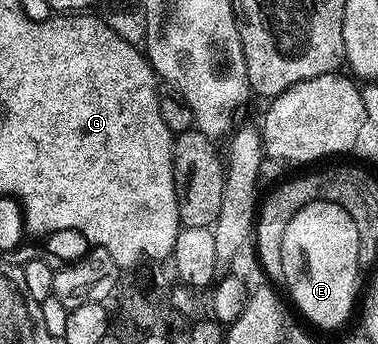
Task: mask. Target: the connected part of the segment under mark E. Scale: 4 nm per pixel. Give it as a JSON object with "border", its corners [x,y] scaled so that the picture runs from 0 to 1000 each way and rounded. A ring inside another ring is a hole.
{"border":[[[828,581],[825,590],[810,593],[780,622],[762,645],[762,669],[751,669],[751,703],[746,706],[746,747],[751,750],[751,797],[746,814],[757,837],[767,846],[767,860],[778,869],[778,884],[833,942],[841,953],[894,953],[926,919],[926,904],[939,904],[942,875],[952,860],[952,837],[947,849],[947,791],[952,794],[952,759],[947,730],[952,727],[952,680],[942,669],[942,645],[931,645],[931,622],[921,622],[921,610],[910,610],[897,593],[881,593],[865,581]]]}

